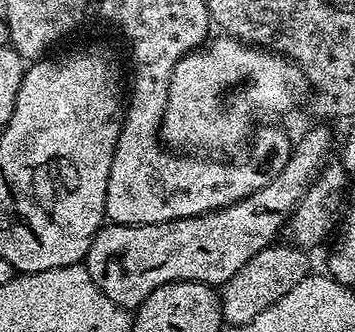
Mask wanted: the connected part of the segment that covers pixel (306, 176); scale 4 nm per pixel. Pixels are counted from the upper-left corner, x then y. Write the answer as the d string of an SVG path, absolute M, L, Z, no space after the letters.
M315 123L315 126L304 135L300 141L294 142L291 157L285 163L280 173L275 174L265 187L253 191L245 199L233 203L224 209L214 209L212 213L202 213L196 217L182 217L165 223L143 225L116 225L106 224L99 229L97 235L90 244L90 249L85 258L90 277L97 283L98 289L114 305L121 306L131 311L138 308L157 287L173 281L196 281L202 285L222 287L257 251L269 247L278 237L279 228L286 226L291 220L291 214L299 205L299 200L305 195L305 191L319 176L320 169L328 160L327 152L331 149L331 133L328 126L323 123Z

